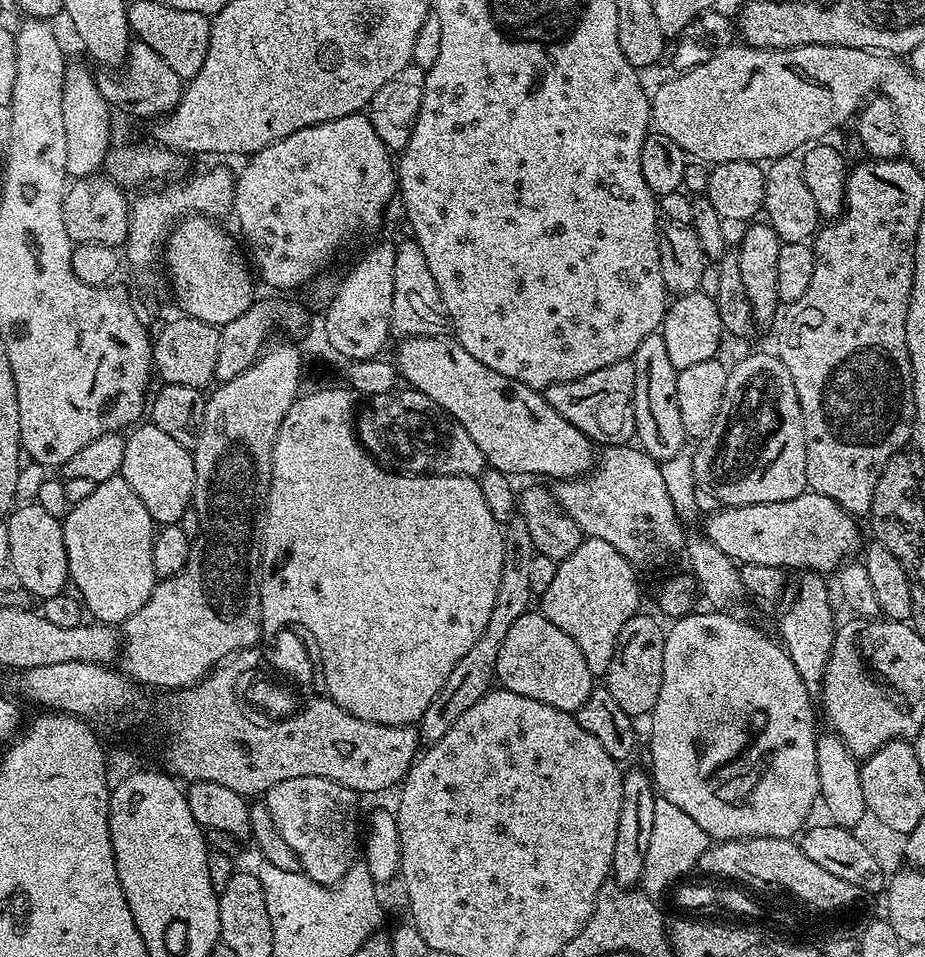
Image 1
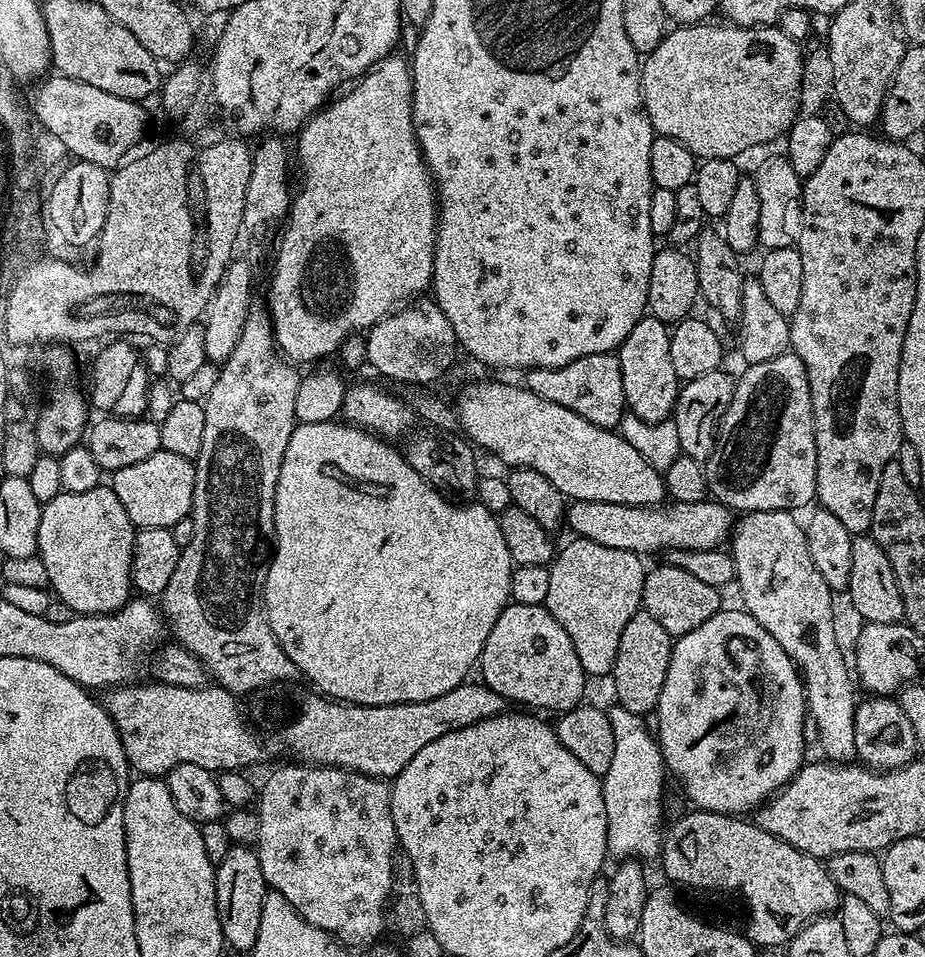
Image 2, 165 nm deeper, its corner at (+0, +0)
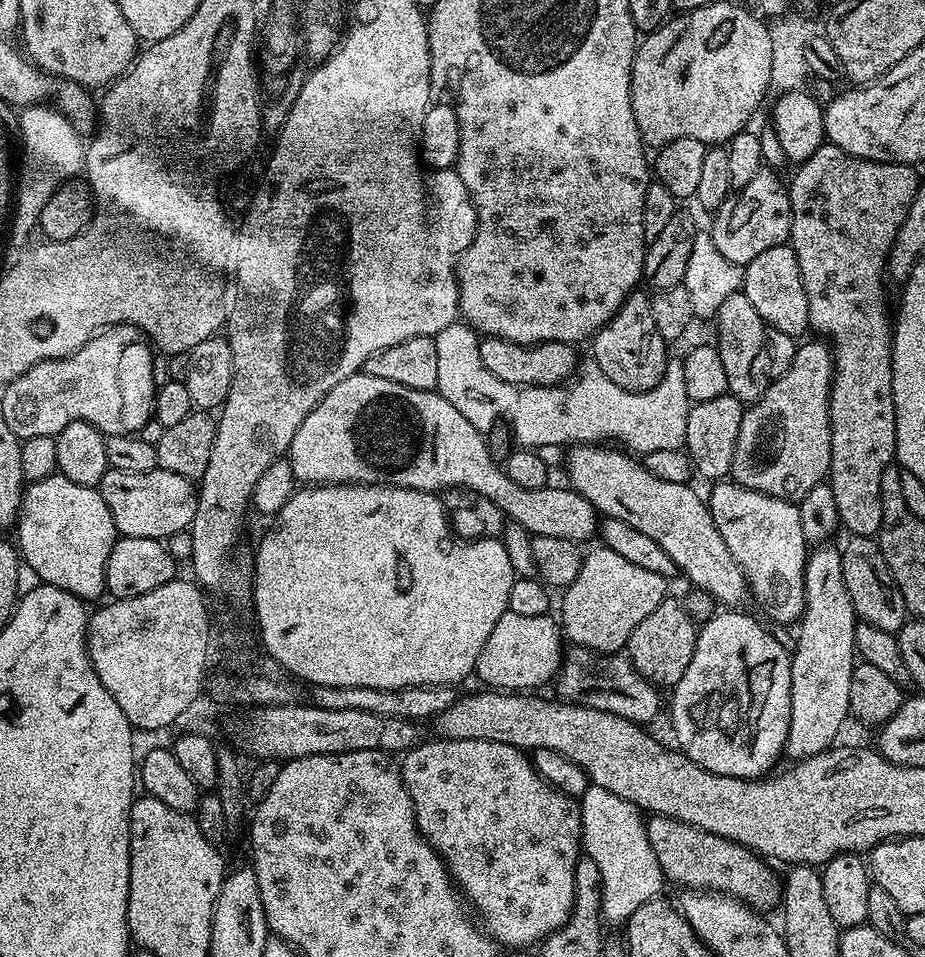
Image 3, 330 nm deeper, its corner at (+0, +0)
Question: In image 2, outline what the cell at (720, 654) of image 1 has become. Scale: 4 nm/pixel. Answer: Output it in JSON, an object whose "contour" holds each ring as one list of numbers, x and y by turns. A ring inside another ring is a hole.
{"contour":[[721,610,697,629,675,637,654,719,665,769,680,779,693,805,705,812,751,813,789,784,806,760,804,681,786,650,743,610]]}

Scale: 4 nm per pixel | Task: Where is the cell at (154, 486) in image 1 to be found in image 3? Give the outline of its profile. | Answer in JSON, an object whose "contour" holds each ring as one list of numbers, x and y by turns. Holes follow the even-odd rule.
{"contour":[[159,466,150,472,123,472,113,468,100,479,98,487,106,506,110,506,120,536,165,541,178,531,191,529,198,488,193,481,182,478,182,474,168,472]]}

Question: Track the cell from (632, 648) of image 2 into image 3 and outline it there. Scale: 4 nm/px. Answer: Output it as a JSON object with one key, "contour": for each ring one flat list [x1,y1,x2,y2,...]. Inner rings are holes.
{"contour":[[665,598,651,614,646,614,646,618,634,626,634,634,630,634,626,645,626,655,637,674,660,690,671,689,678,678,686,674,686,666,690,666,690,658,694,658,698,631,697,621,685,605,672,599]]}

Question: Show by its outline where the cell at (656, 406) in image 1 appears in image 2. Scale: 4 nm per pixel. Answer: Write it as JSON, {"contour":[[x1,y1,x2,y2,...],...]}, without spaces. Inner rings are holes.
{"contour":[[646,314,626,334,618,349,622,366,622,390,627,411,642,418,642,422,660,424,673,415,676,396,681,381,674,374,674,362,670,362,670,328,658,318]]}

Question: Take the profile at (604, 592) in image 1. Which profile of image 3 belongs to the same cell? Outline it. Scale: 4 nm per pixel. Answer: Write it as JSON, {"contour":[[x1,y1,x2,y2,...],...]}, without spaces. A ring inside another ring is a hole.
{"contour":[[597,546,592,553,589,551,585,555,582,570,578,570,578,578,574,578,574,582,563,589,561,596,564,597,558,600,558,623,563,635,569,641,572,639,571,643,578,648,589,648,605,654,619,653,627,645,630,634,634,634,634,626,638,626,638,622,642,622,642,618,651,614,669,595,668,584,669,581,662,574,653,574,643,566,634,566,634,562,614,554,614,550]]}

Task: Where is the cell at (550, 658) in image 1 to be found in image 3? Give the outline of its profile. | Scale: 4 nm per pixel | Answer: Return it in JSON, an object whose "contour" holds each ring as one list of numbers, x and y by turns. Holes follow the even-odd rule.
{"contour":[[507,611,490,630,490,638,478,654,474,676,492,690,540,690,543,684,555,681,565,651,562,629,551,615,529,618]]}

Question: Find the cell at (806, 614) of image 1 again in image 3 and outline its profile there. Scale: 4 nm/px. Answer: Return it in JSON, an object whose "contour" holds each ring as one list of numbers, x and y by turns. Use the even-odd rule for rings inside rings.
{"contour":[[716,482,711,485,712,493,707,493,706,503,726,542,726,550,734,554,734,562,742,570,748,583,751,599,772,620,780,624,799,621,804,610,804,563,808,560,809,545,802,534,802,518,798,518,798,507,793,501,767,496,761,492,751,492,749,488,735,482]]}

